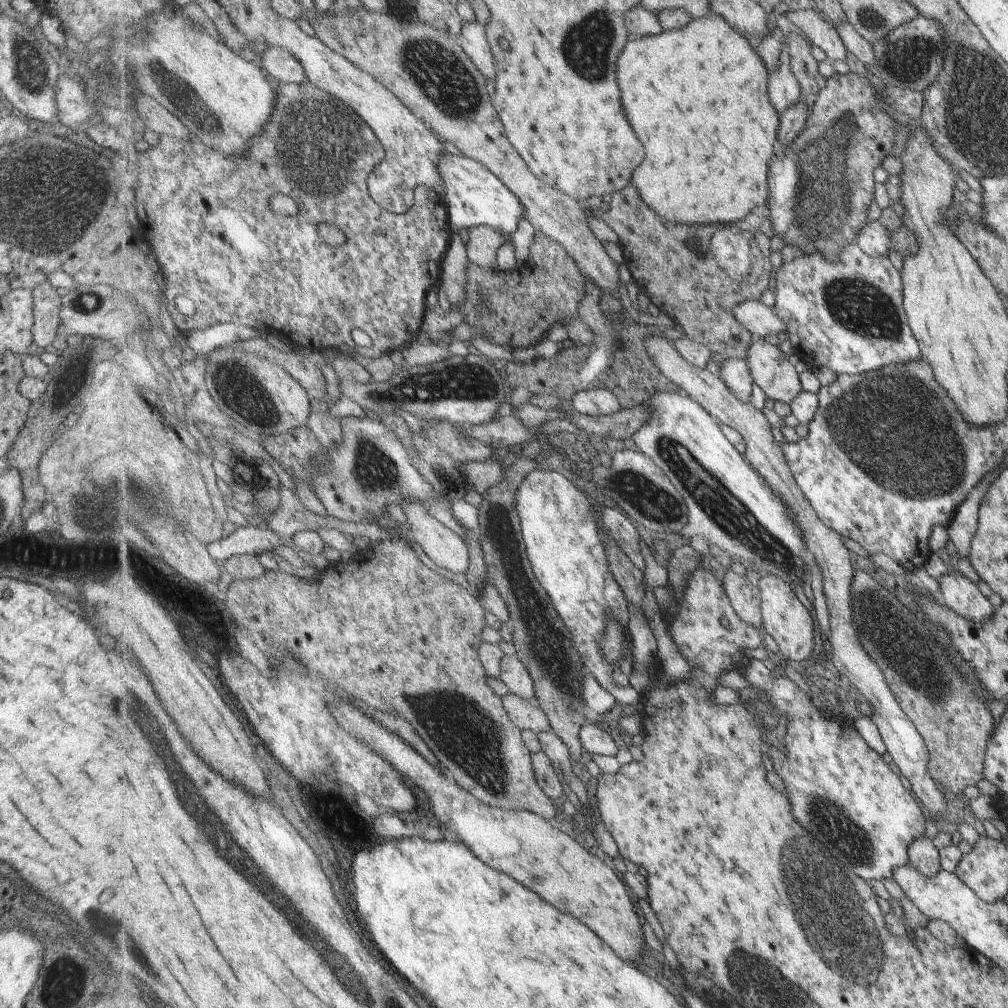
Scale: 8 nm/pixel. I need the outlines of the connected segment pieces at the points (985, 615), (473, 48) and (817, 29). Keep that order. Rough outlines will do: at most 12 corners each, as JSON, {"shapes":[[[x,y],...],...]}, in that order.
{"shapes":[[[948,571],[937,582],[944,606],[981,625],[994,616],[977,585]],[[464,21],[457,39],[486,78],[496,64],[486,25]],[[817,14],[792,15],[794,27],[843,66],[846,50],[835,28]]]}

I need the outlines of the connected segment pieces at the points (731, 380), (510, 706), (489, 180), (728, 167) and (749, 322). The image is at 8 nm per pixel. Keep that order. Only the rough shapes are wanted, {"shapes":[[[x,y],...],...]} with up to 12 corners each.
{"shapes":[[[730,356],[719,378],[741,402],[751,402],[755,379],[746,356]],[[515,693],[502,699],[521,730],[552,730],[539,704]],[[438,162],[451,232],[484,224],[511,234],[526,210],[482,162]],[[710,13],[628,41],[632,184],[663,222],[770,198],[781,115]],[[759,300],[735,306],[753,337],[784,332],[783,319]]]}

